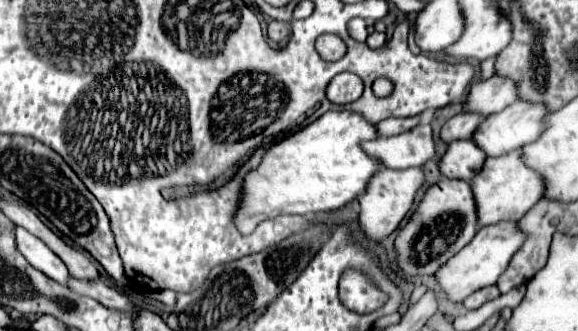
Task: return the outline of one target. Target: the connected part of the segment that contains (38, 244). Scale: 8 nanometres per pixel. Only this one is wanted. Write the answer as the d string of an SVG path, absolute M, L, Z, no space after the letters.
M17 228L17 248L31 266L41 270L55 282L61 282L61 284L69 282L69 270L65 270L65 264L61 262L61 258L57 258L57 254L53 254L53 250L49 250L45 242L41 242L39 238L35 238L23 228Z

